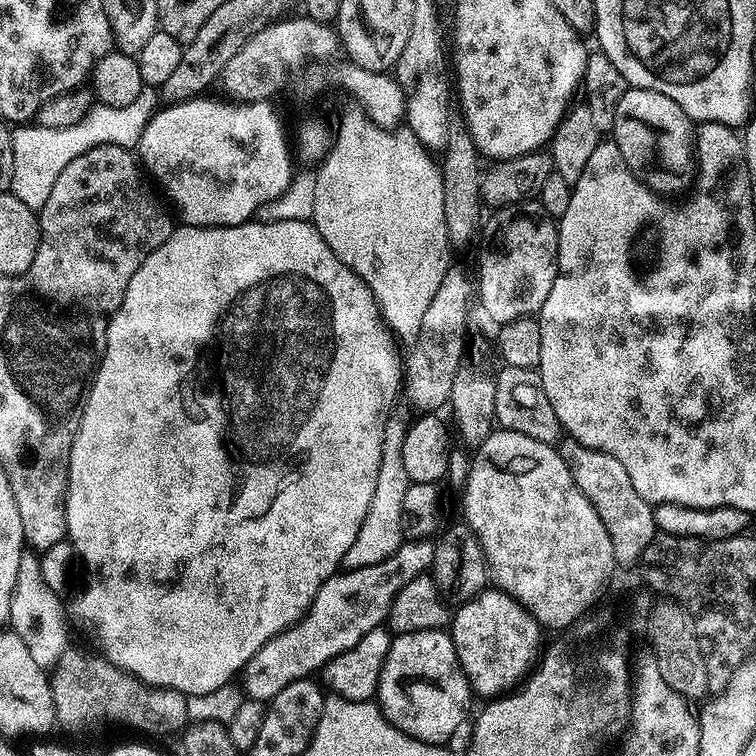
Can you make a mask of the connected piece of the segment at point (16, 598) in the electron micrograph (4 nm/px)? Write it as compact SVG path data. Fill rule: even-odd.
M26 550L20 555L18 562L18 582L14 586L14 594L10 602L10 621L11 631L26 642L26 650L30 650L30 658L38 662L45 670L55 668L58 658L62 656L65 649L70 646L68 640L68 624L64 621L66 616L66 604L63 604L61 593L55 592L46 584L42 576L41 557L32 550Z

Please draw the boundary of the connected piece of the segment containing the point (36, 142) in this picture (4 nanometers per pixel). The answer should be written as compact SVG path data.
M144 86L138 98L128 106L114 106L97 103L72 126L62 126L62 130L50 130L39 126L16 126L11 129L12 149L14 150L14 174L10 191L18 198L18 202L26 202L33 210L46 206L46 198L50 198L50 190L54 190L54 178L78 158L78 154L86 154L86 150L97 148L103 144L117 144L123 148L135 149L142 138L142 130L146 130L146 122L158 106L157 89Z

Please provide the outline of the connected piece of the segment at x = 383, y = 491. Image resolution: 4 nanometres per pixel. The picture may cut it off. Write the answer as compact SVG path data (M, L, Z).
M390 416L384 424L383 430L383 454L382 462L379 463L377 485L374 495L370 498L370 506L367 507L366 518L362 522L362 530L358 530L358 538L354 538L350 550L346 550L343 567L361 568L362 566L374 566L390 554L399 550L400 545L405 543L406 533L402 526L402 503L406 498L406 490L409 489L411 480L403 465L402 442L405 441L407 432L407 419Z

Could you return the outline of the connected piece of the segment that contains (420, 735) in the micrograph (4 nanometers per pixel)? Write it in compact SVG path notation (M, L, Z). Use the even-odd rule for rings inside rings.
M435 628L434 630L401 632L393 635L392 645L386 654L386 662L382 662L378 703L384 717L395 728L427 744L447 745L448 739L459 730L471 700L474 700L474 693L471 686L468 685L466 674L458 662L454 642L447 631Z

